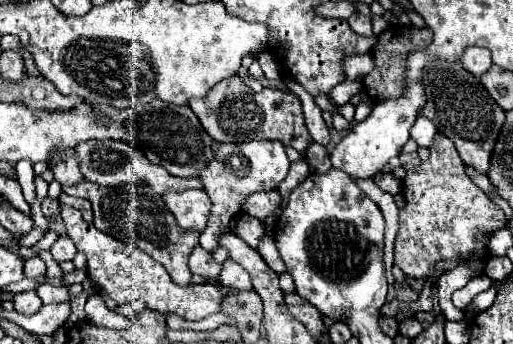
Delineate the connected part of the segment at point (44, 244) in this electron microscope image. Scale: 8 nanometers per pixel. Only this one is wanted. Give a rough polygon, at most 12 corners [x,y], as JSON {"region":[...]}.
{"region":[[48,231],[32,251],[38,255],[42,250],[50,250],[58,235]]}

